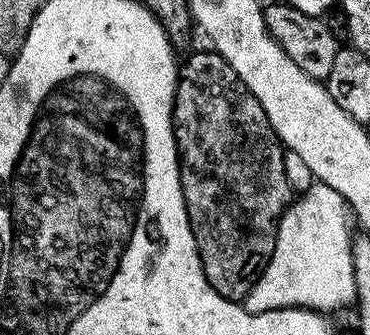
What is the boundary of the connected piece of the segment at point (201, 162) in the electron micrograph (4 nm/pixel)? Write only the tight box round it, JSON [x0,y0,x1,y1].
[172,51,292,302]

